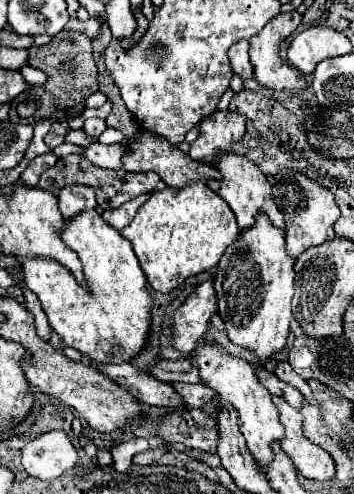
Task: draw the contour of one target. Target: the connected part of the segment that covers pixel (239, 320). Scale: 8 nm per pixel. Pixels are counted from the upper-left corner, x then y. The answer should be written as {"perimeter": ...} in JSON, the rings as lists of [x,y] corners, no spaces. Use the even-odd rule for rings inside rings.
{"perimeter":[[[265,213],[257,215],[255,227],[243,231],[239,239],[227,249],[227,255],[219,261],[215,269],[215,291],[219,297],[219,315],[227,327],[229,339],[243,349],[249,349],[261,359],[261,365],[271,361],[285,345],[291,333],[291,299],[293,299],[293,257],[285,251],[285,235],[279,227],[271,227],[271,221]]]}

